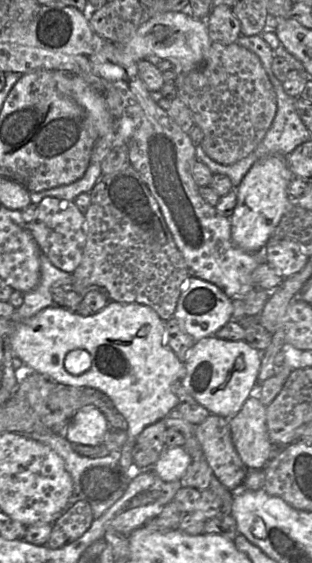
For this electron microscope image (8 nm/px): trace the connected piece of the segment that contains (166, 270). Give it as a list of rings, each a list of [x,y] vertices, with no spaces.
[[[129,164],[112,173],[102,174],[89,193],[90,204],[86,213],[84,214],[84,231],[86,234],[86,243],[83,250],[81,262],[72,273],[74,280],[84,286],[96,285],[100,287],[106,293],[110,301],[143,304],[154,309],[163,321],[169,320],[174,315],[177,301],[183,289],[183,285],[190,275],[183,256],[177,248],[172,234],[167,227],[164,217],[160,211],[159,205],[151,194],[148,186],[140,176],[139,172],[136,171],[136,169],[131,164]]]

